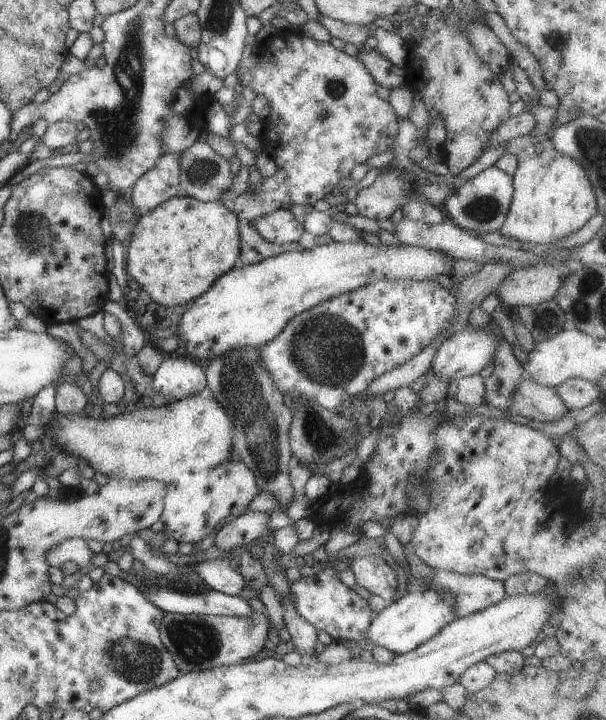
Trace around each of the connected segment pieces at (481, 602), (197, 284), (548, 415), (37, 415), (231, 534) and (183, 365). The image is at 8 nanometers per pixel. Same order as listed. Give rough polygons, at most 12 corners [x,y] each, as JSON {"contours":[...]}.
{"contours":[[[433,569],[428,588],[455,598],[455,618],[508,596],[482,574]],[[169,198],[137,220],[124,268],[186,304],[236,266],[220,199]],[[526,375],[509,412],[531,424],[560,420],[569,409],[554,387]],[[46,386],[34,397],[25,440],[42,437],[55,410],[56,389]],[[248,511],[215,533],[228,552],[265,534],[268,512]],[[166,356],[153,386],[167,400],[207,392],[205,368]]]}

